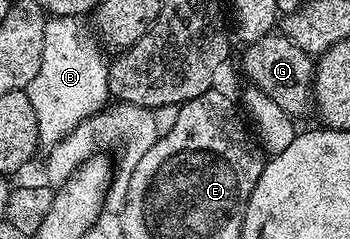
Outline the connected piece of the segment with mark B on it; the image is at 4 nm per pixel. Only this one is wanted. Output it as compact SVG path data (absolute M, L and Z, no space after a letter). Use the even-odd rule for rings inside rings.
M52 16L44 22L44 45L42 46L42 66L34 74L34 82L26 89L30 102L34 105L34 115L38 117L38 138L41 145L51 146L60 141L86 118L109 107L108 90L109 57L104 57L105 49L99 39L84 29L83 19L74 16Z

